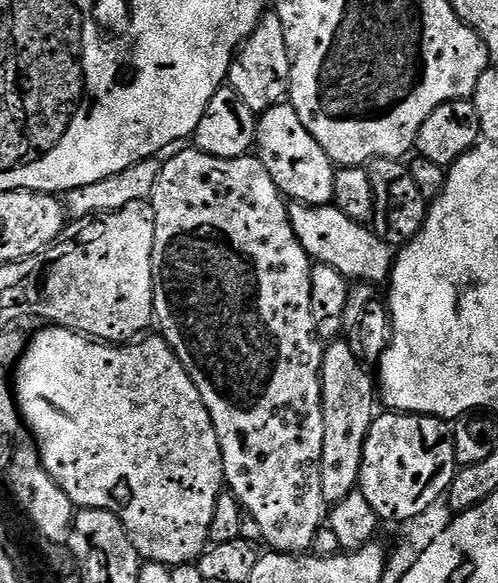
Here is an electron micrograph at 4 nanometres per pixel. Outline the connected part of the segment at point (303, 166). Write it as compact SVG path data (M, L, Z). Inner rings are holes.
M291 102L277 103L259 116L254 151L262 165L266 165L266 173L270 173L280 194L289 200L306 203L310 207L326 207L335 200L337 168L322 145L314 141L310 129L302 125L302 117L298 117Z

